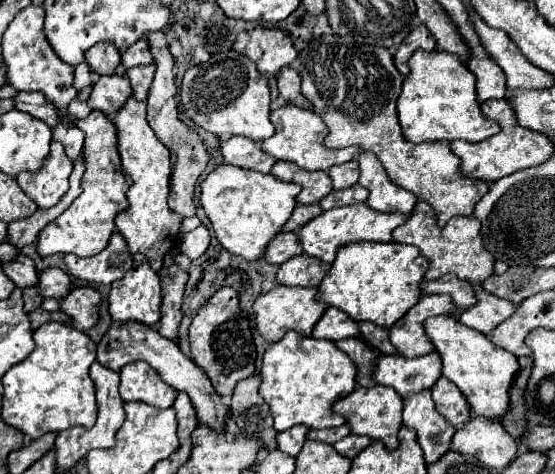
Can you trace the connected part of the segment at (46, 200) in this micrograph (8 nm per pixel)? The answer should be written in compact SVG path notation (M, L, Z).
M52 145L50 155L44 161L42 171L20 173L16 177L20 189L40 207L54 207L68 189L68 177L72 173L72 161L64 155L62 145Z

